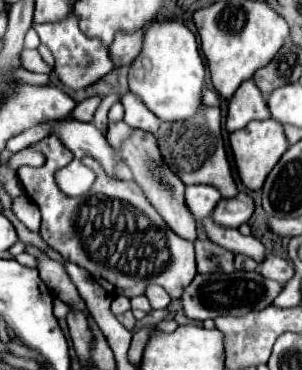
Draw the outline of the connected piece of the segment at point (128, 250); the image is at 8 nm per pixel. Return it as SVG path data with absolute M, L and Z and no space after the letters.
M46 136L30 148L44 154L46 162L40 168L20 166L16 174L26 196L34 200L42 212L40 234L50 248L88 270L94 280L106 288L106 292L114 292L112 296L124 292L124 296L134 298L144 294L148 284L156 282L170 294L170 298L182 296L184 288L196 276L194 244L190 240L182 240L170 230L156 208L146 200L138 184L112 180L94 158L82 158L82 162L94 170L96 182L88 194L72 198L56 186L54 172L70 164L74 154L58 140L58 136Z

